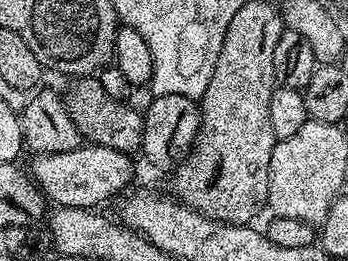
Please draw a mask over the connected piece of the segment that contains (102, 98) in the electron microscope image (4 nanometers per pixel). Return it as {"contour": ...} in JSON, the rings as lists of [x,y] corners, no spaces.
{"contour":[[[82,76],[75,82],[78,83],[70,91],[65,91],[64,97],[68,116],[72,116],[72,124],[76,124],[79,135],[87,143],[116,148],[128,155],[141,151],[144,140],[143,111],[133,110],[129,101],[108,96],[108,92],[104,92],[104,84],[97,77]]]}

